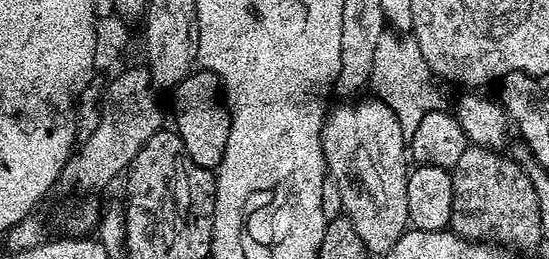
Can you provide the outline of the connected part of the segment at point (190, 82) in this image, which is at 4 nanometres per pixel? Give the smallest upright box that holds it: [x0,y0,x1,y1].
[171,68,229,168]

